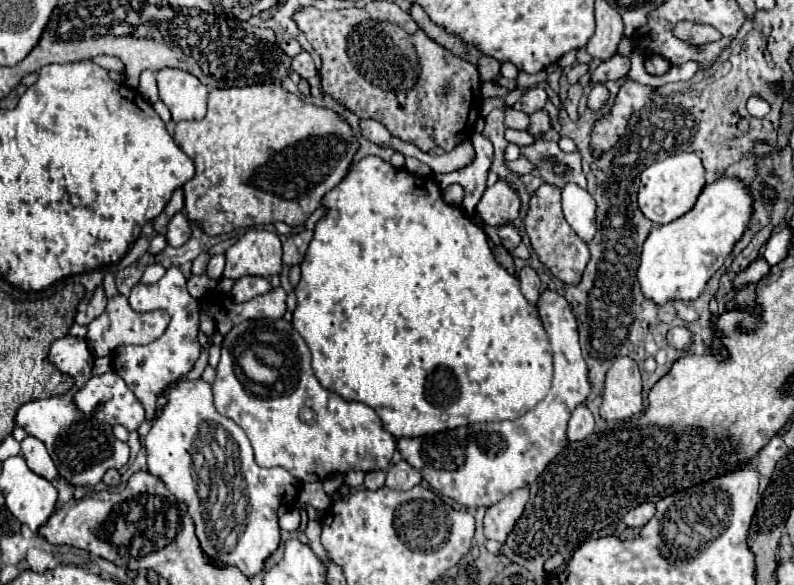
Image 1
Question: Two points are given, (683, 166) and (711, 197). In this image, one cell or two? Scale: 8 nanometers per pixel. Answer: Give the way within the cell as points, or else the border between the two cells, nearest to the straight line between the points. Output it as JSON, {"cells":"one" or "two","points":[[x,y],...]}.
{"cells":"two","points":[[662,224],[673,222],[676,218],[686,214],[688,210],[691,210],[698,201],[698,196],[700,196],[702,190],[707,185]]}

